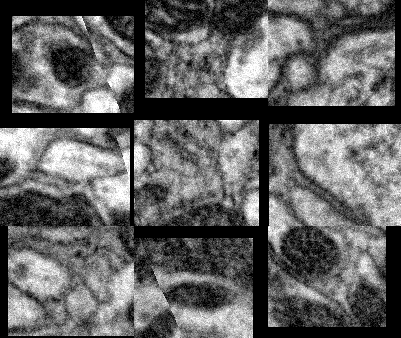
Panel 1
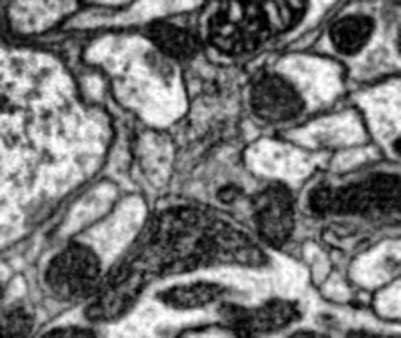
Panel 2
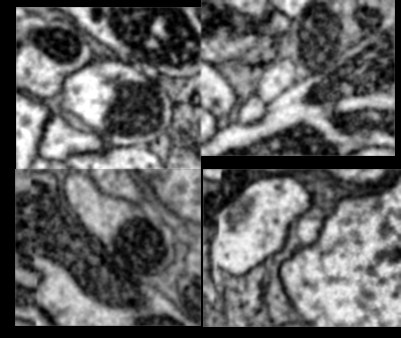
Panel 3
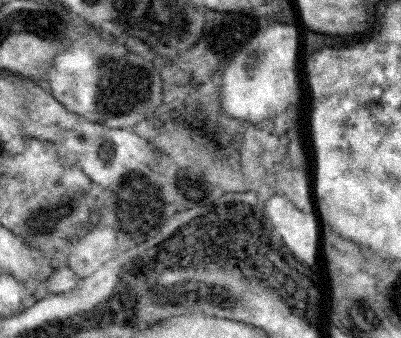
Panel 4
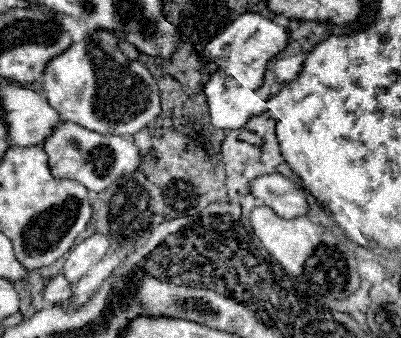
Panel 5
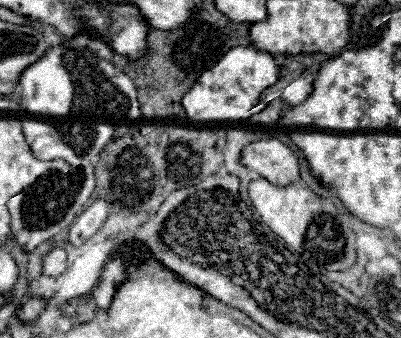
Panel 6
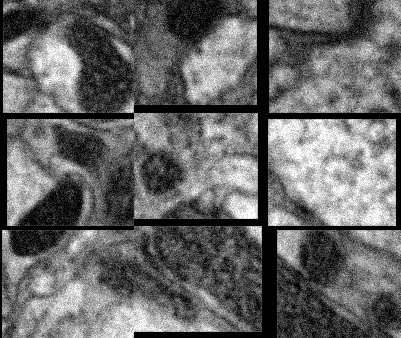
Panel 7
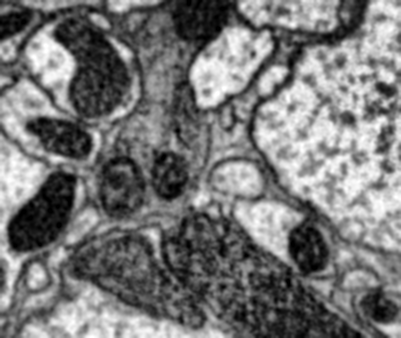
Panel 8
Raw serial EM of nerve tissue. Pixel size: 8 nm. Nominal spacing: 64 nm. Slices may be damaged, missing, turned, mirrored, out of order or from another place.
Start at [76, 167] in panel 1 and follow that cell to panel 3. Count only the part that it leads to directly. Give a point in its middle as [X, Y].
[60, 139]

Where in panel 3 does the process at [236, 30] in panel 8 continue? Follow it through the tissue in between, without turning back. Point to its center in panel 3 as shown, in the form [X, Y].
[247, 230]

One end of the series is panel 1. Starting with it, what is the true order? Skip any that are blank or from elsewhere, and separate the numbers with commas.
1, 2, 3, 4, 5, 6, 7, 8

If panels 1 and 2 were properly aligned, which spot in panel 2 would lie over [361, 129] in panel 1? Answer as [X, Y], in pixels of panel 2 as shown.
[37, 128]

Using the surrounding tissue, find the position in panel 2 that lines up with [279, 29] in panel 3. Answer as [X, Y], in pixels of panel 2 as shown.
[315, 202]

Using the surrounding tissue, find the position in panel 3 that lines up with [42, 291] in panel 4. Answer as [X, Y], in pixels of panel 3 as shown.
[227, 119]

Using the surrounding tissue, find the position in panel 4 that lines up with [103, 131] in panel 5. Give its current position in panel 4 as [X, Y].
[103, 121]

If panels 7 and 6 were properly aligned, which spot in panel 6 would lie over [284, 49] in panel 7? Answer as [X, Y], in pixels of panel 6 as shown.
[273, 74]

